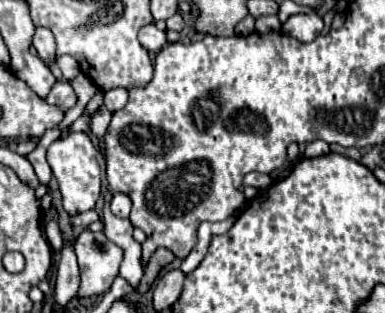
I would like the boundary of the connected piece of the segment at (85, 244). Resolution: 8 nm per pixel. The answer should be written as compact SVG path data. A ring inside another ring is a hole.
M82 231L76 237L76 257L80 265L80 291L78 295L102 295L112 287L118 275L124 253L104 233Z

